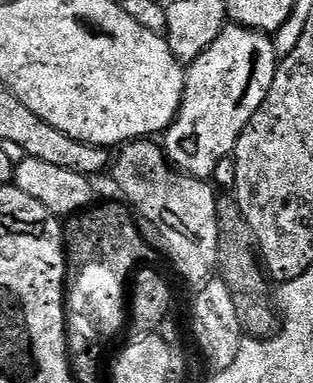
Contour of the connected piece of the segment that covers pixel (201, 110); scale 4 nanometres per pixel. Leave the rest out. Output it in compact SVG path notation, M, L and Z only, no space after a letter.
M225 25L224 31L198 56L198 60L187 63L184 76L184 95L176 118L162 135L164 154L177 170L192 178L208 180L213 177L218 162L229 157L235 151L240 134L250 124L254 112L262 108L270 84L274 84L278 55L273 39L259 30L248 30L245 26Z

